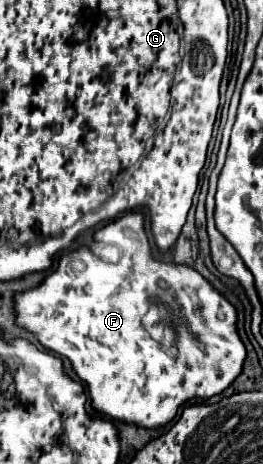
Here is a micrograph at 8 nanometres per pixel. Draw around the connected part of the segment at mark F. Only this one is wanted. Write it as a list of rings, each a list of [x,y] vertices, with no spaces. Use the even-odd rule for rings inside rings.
[[[126,213],[97,229],[90,249],[82,247],[60,257],[58,271],[52,271],[42,285],[16,295],[16,317],[18,325],[32,331],[46,349],[72,361],[76,375],[88,385],[92,407],[96,411],[110,419],[136,423],[140,427],[162,427],[176,415],[184,401],[218,395],[240,375],[246,349],[236,331],[234,307],[194,269],[154,261],[144,231],[144,217],[140,213]],[[160,287],[174,295],[186,321],[186,331],[172,343],[154,341],[140,325],[140,319],[150,309],[150,293],[156,293]]]

